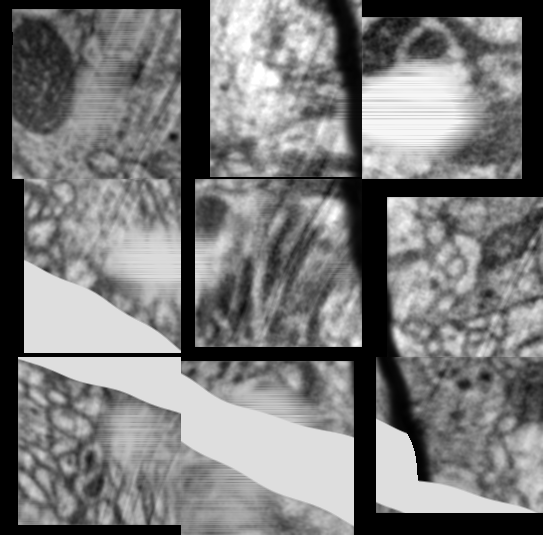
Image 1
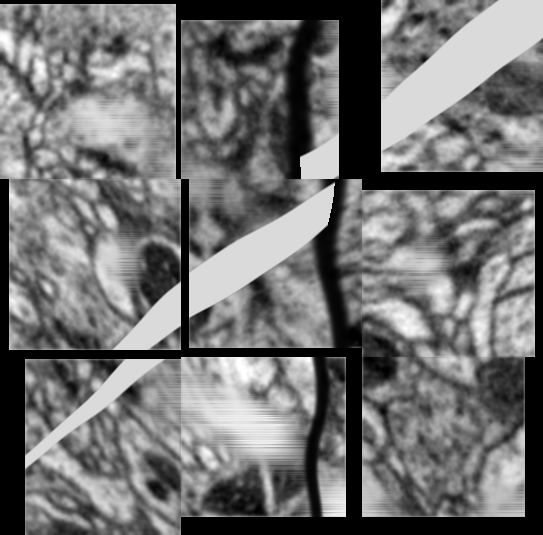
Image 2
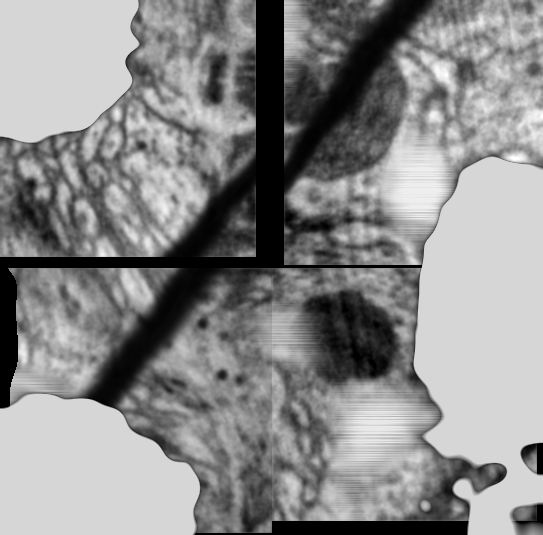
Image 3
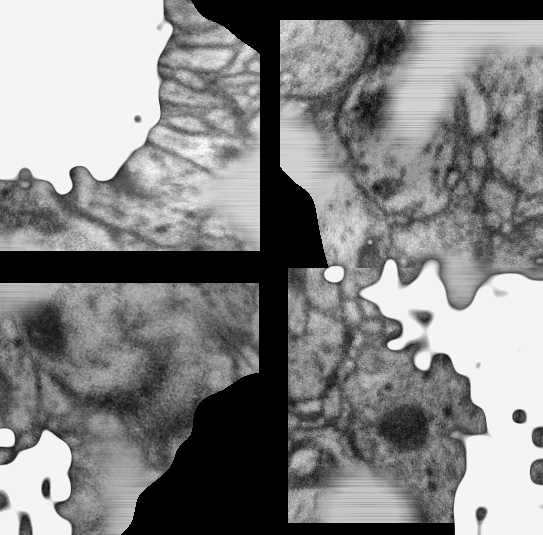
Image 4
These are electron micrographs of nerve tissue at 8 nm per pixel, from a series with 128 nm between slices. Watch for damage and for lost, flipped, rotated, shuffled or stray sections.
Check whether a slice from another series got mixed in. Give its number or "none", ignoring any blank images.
none

